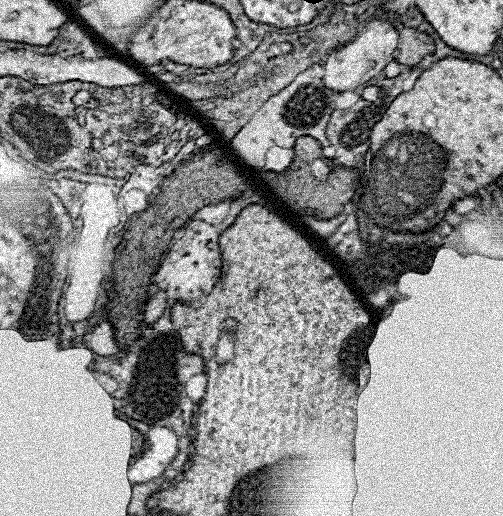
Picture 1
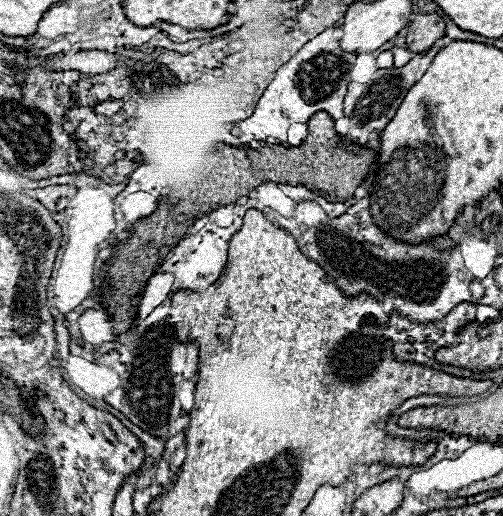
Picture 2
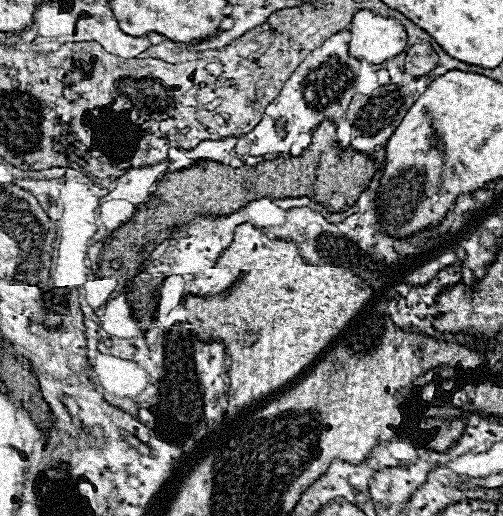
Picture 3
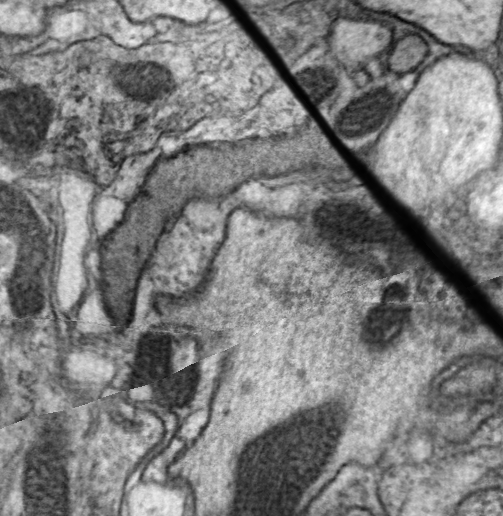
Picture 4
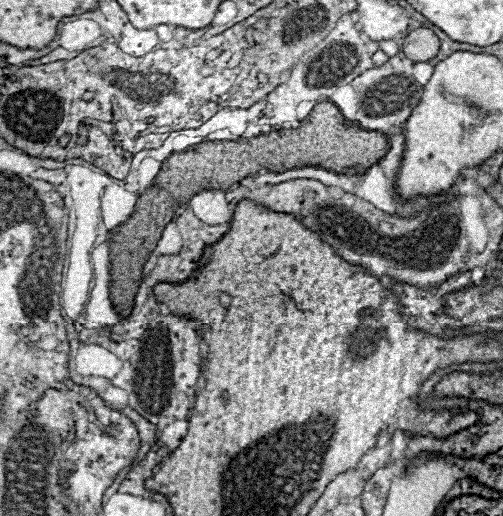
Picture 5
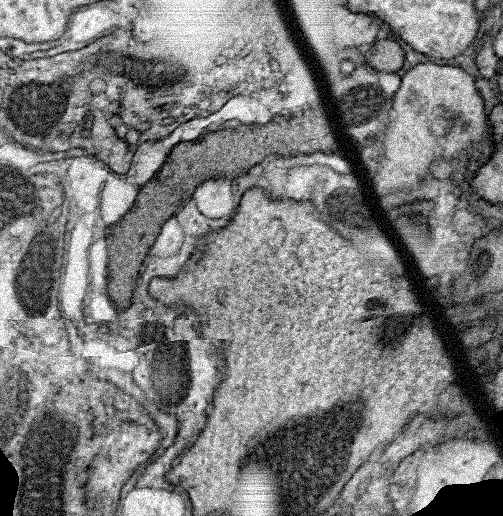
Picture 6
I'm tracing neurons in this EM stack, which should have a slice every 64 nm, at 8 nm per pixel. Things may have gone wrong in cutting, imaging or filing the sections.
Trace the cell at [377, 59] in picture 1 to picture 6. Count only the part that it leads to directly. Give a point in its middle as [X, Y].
[349, 30]

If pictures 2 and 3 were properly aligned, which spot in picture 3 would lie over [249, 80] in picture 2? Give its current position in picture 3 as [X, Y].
[252, 95]

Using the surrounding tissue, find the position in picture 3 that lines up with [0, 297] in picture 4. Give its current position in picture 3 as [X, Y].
[29, 293]

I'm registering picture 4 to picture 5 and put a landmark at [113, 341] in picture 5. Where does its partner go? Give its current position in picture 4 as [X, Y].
[111, 343]

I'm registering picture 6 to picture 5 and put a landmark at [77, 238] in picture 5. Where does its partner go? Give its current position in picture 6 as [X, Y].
[75, 234]

